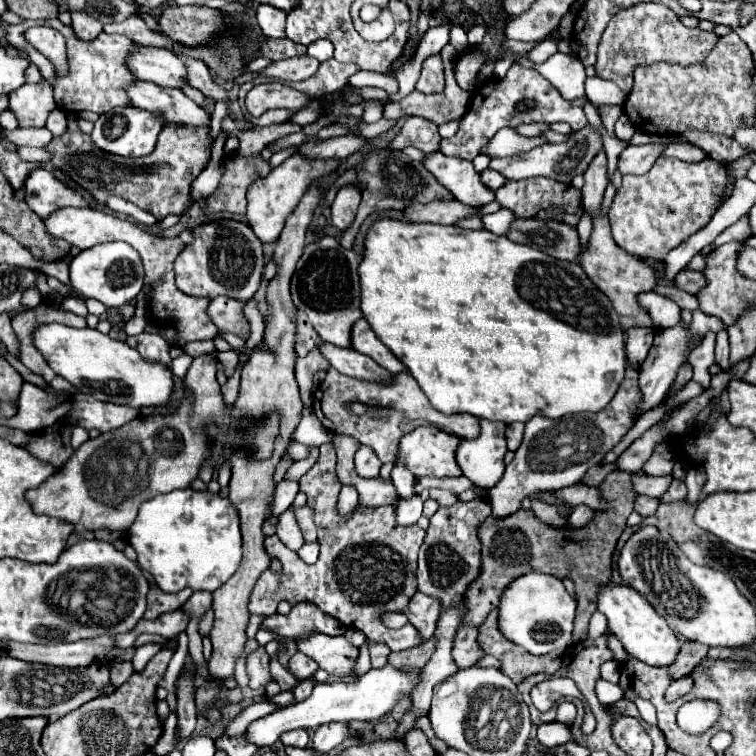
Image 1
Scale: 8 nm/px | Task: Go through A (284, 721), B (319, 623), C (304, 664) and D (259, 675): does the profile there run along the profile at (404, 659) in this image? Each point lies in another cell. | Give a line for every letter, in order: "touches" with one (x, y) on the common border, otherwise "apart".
A: touches (403, 667)
B: apart
C: apart
D: apart

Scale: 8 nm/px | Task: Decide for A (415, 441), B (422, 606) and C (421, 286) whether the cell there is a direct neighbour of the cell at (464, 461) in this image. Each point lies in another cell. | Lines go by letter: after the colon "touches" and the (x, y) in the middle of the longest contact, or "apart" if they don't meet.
A: touches (456, 458)
B: apart
C: touches (493, 420)

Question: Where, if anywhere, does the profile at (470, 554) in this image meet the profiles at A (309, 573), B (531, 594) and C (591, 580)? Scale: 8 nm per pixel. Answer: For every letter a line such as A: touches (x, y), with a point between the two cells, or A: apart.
A: touches (416, 567)
B: apart
C: touches (480, 554)

